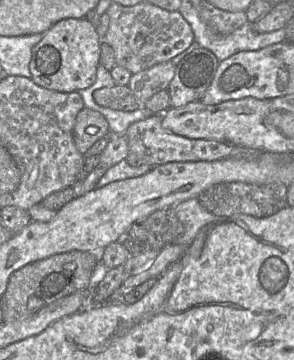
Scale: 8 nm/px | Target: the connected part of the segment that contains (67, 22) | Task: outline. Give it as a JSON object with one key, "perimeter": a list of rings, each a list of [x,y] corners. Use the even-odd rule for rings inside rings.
{"perimeter":[[[68,18],[53,25],[32,50],[29,64],[32,81],[43,88],[70,93],[90,87],[96,81],[101,44],[93,24],[84,18]]]}

